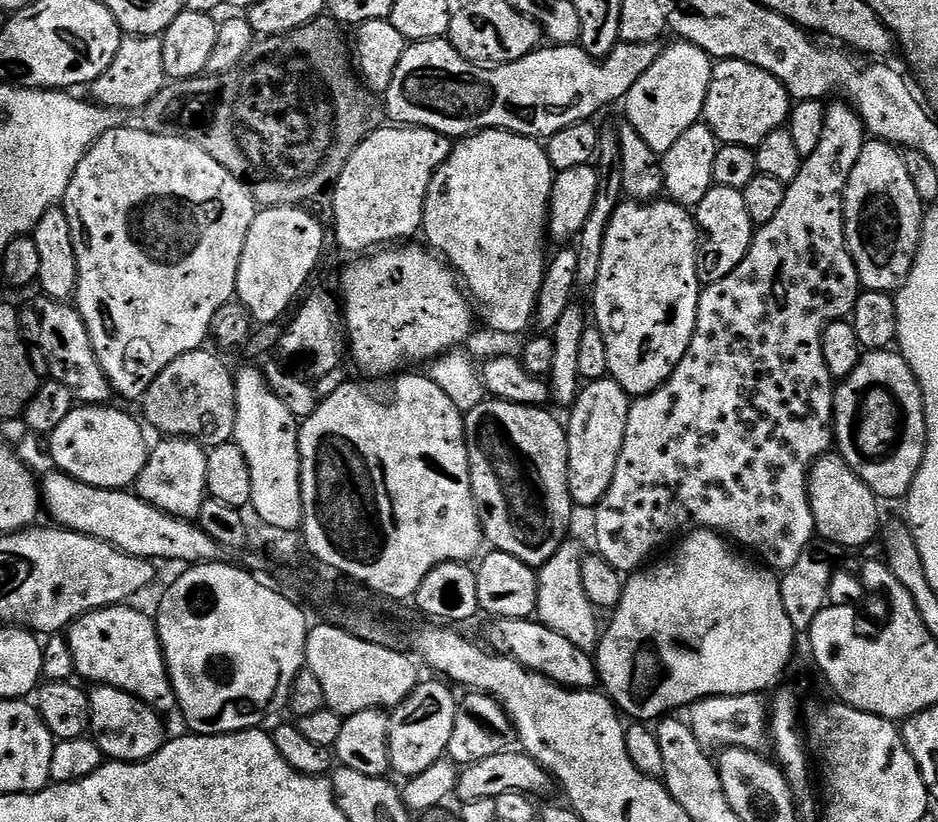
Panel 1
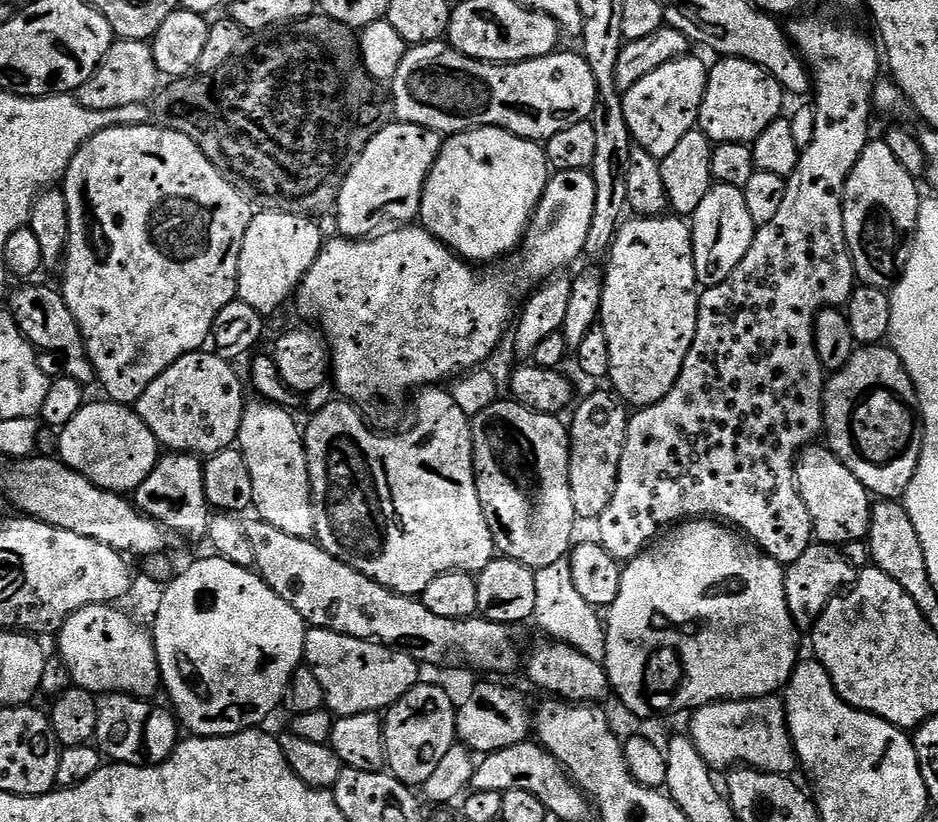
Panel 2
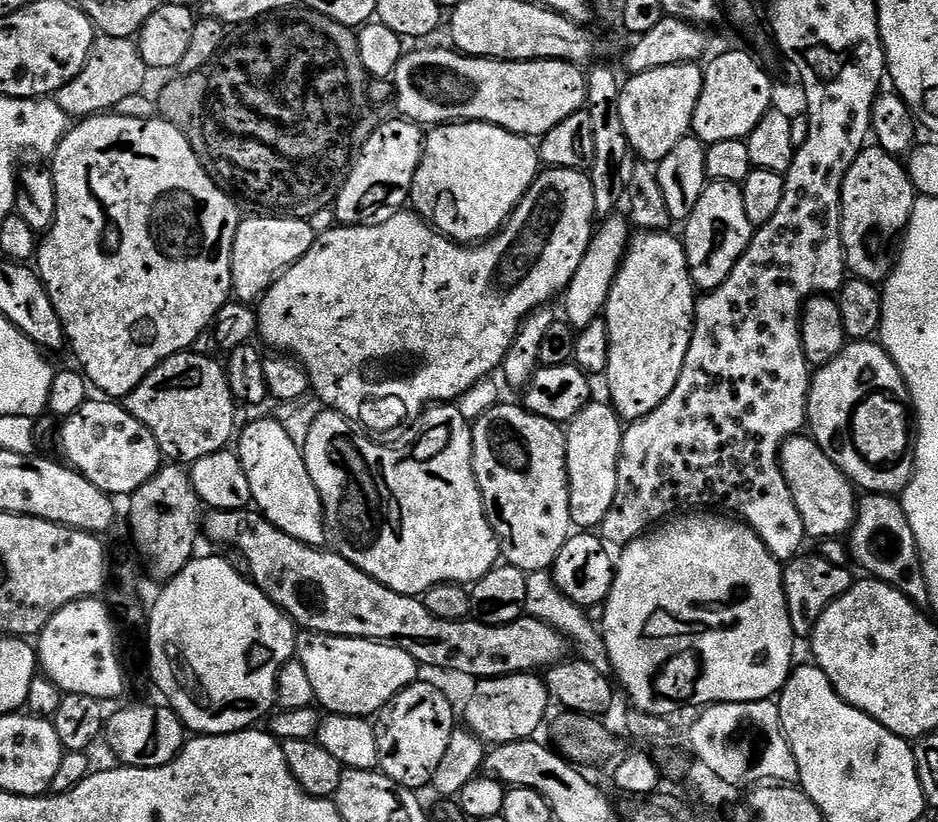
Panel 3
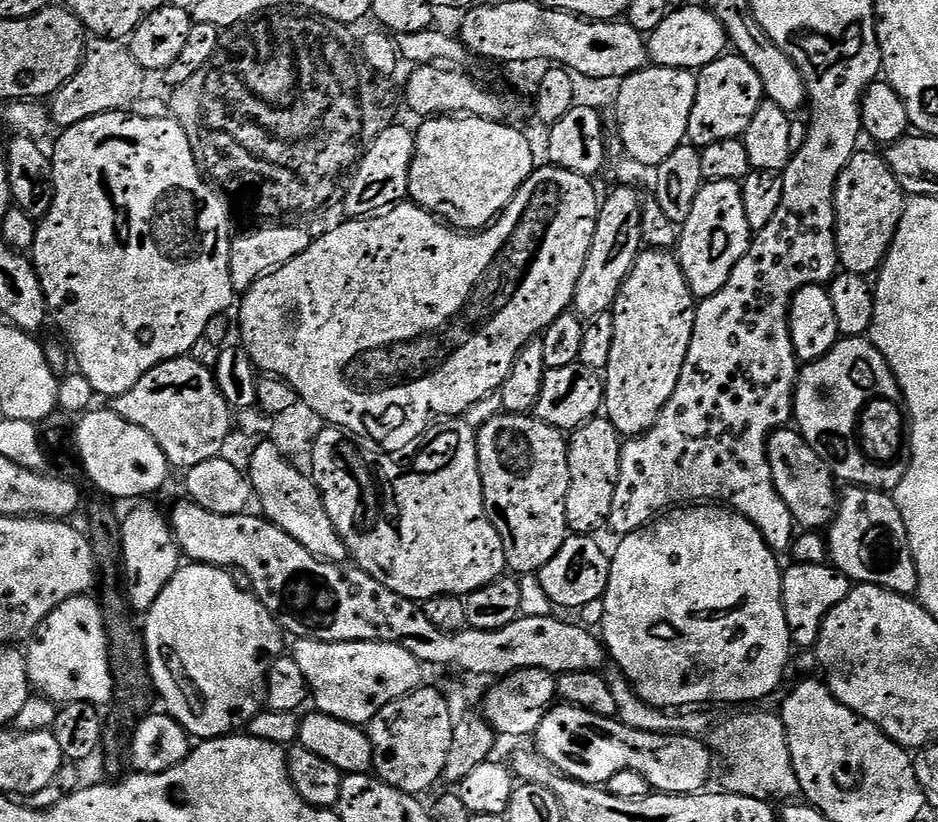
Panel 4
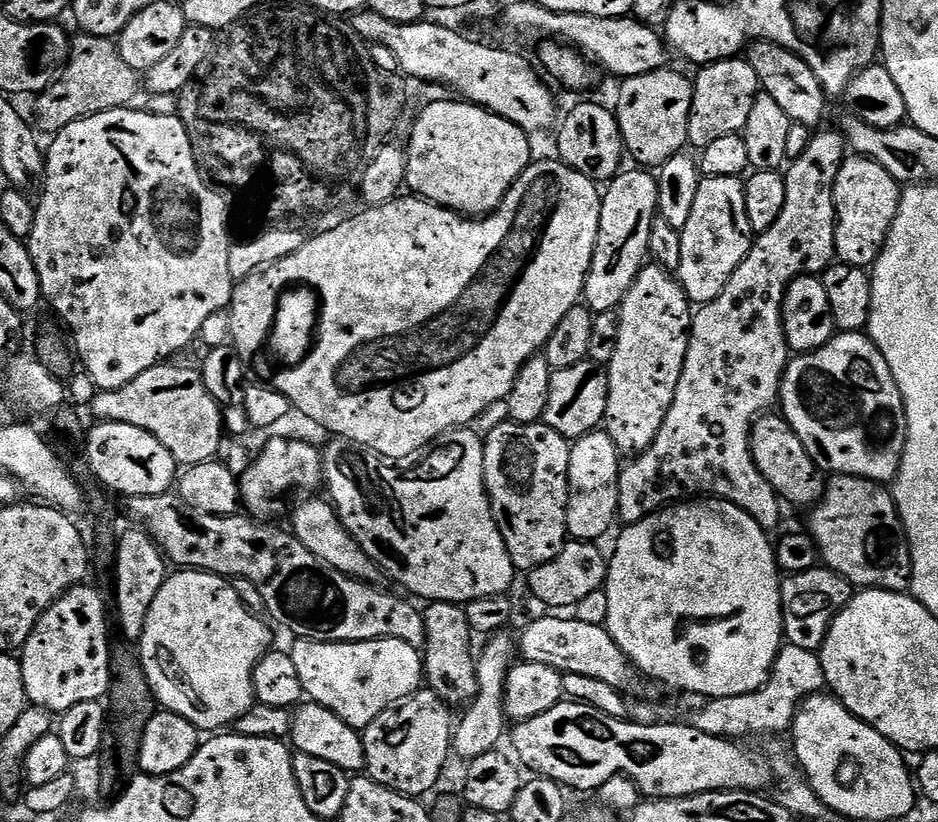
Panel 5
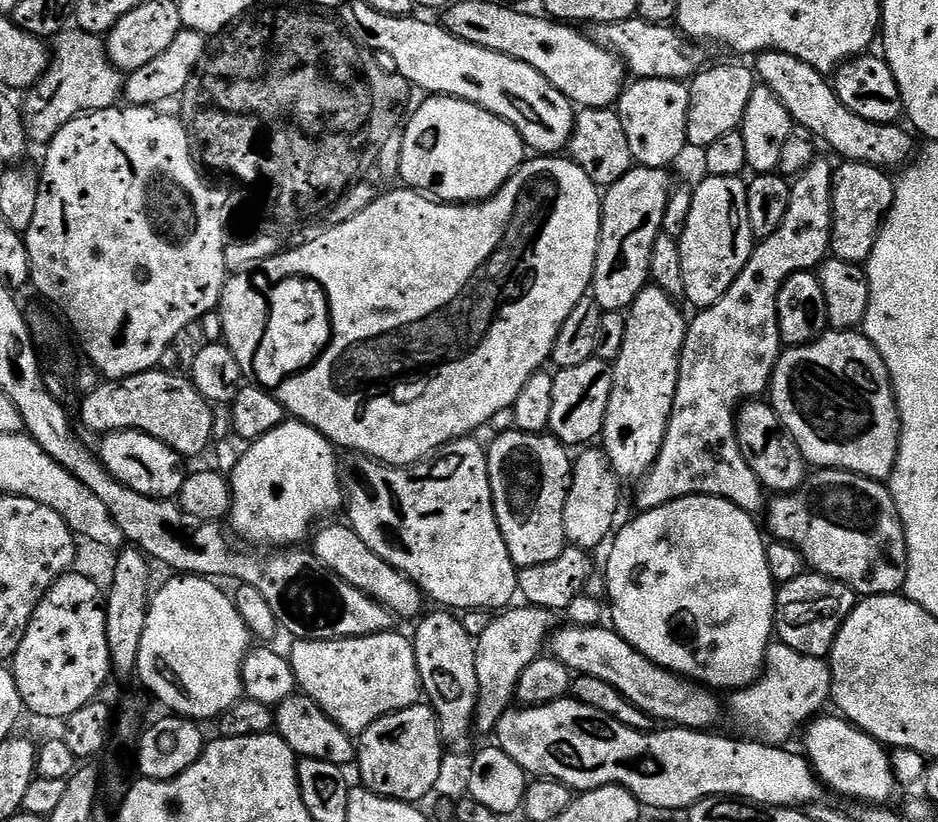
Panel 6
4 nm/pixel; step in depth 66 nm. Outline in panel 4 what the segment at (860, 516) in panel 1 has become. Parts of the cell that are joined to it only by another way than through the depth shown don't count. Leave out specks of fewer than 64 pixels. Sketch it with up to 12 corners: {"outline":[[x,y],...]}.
{"outline":[[795,427],[768,437],[774,486],[804,530],[824,530],[838,481]]}

